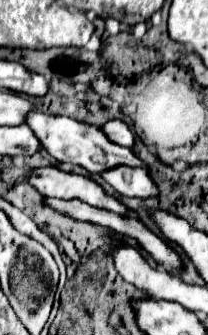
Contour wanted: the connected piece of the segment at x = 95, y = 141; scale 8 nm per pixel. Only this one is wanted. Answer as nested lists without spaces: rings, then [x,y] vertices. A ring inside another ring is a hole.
[[[30,111],[26,115],[24,123],[38,137],[40,145],[54,159],[58,159],[62,163],[80,165],[90,173],[100,173],[100,171],[104,171],[104,167],[114,167],[116,163],[128,163],[130,167],[146,167],[144,163],[140,163],[140,159],[136,159],[136,155],[132,155],[132,151],[128,147],[120,147],[120,145],[112,143],[98,127],[94,127],[90,123],[82,123],[82,121],[76,121],[70,117],[62,117],[62,115],[46,115],[40,111]]]

